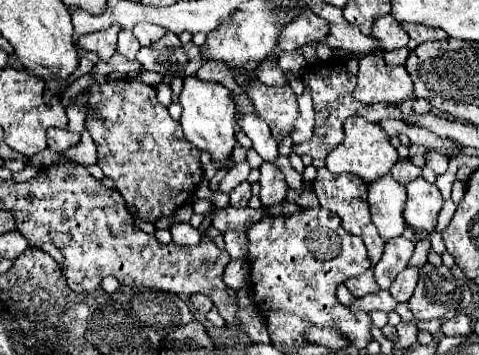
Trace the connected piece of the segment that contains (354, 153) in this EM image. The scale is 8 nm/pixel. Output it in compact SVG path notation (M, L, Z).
M347 118L345 120L345 138L343 142L327 156L327 168L333 174L357 174L361 176L365 182L375 182L379 178L383 178L391 166L399 160L397 150L391 146L389 136L381 130L379 124L367 122L365 118Z

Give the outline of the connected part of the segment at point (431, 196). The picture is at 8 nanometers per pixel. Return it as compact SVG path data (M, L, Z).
M423 176L411 180L407 186L405 220L419 230L431 230L437 224L437 214L443 206L441 192L435 184L429 184Z

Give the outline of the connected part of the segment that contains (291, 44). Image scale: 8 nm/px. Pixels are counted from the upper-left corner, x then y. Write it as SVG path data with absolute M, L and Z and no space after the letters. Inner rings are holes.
M309 12L291 24L287 24L279 38L277 46L279 48L301 48L301 44L311 44L311 42L321 42L329 36L329 22L319 18L317 14Z

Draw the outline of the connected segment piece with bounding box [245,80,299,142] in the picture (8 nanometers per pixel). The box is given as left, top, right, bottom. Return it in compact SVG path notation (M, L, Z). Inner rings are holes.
M249 80L245 86L249 92L257 116L265 118L271 134L277 142L293 132L293 124L299 115L297 96L289 86L265 86L259 80Z

